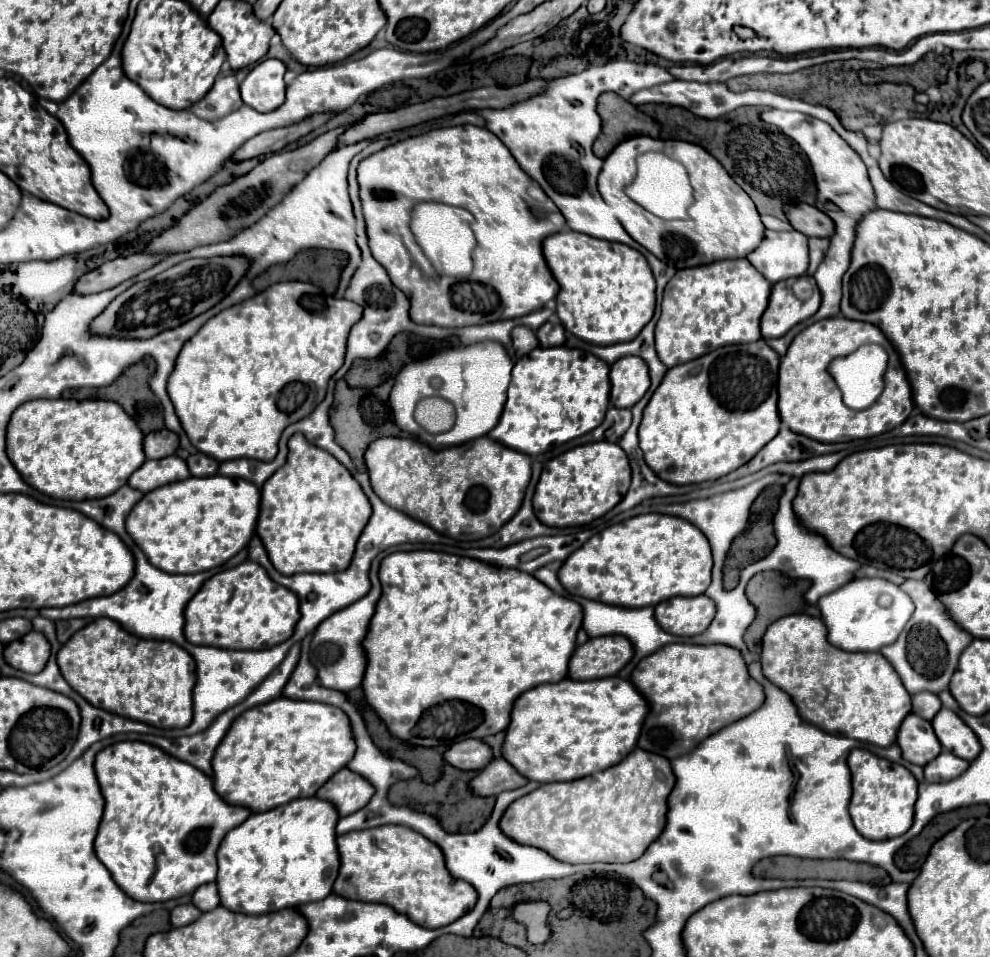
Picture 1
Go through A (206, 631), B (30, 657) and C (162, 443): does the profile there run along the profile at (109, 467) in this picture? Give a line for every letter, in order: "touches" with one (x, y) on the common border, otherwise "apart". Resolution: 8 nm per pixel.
A: apart
B: apart
C: touches (142, 448)

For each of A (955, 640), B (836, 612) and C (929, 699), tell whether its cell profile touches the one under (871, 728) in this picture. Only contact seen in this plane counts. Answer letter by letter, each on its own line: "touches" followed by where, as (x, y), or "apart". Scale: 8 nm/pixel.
A: touches (895, 671)
B: touches (839, 647)
C: touches (910, 703)

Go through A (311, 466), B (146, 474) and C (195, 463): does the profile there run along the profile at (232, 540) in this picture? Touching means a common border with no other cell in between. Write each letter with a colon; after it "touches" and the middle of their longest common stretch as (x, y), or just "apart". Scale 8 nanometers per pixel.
A: touches (258, 511)
B: touches (166, 484)
C: touches (203, 476)

